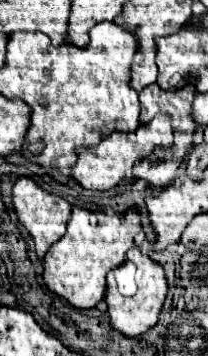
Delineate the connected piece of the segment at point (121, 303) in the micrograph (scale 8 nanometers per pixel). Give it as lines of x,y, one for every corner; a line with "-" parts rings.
131,248
127,252
127,260
131,260
135,266
137,266
137,294
127,298
127,296
121,296
117,286
115,286
115,280
113,276
107,276
107,296
105,296
105,302
107,302
107,314
109,314
109,324
121,332
123,336
127,338
137,338
145,332
149,332
153,326
157,326
159,322
159,314
161,314
161,308
165,304
165,296
167,296
167,280
165,280
165,272
163,268
153,262
151,258
143,256
139,252
139,248

